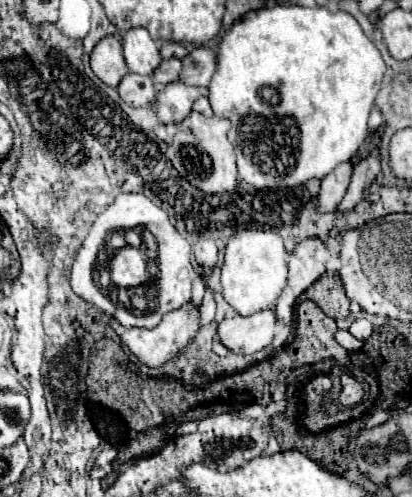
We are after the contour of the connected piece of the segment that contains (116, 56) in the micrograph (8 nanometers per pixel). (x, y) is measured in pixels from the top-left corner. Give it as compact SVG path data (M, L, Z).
M107 36L93 48L91 68L107 86L117 88L121 78L129 72L125 58L123 58L123 52L121 52L119 38Z

